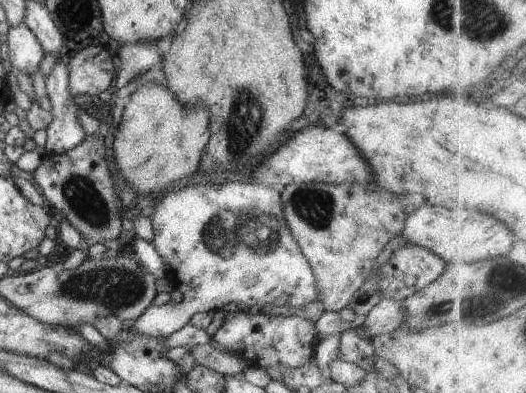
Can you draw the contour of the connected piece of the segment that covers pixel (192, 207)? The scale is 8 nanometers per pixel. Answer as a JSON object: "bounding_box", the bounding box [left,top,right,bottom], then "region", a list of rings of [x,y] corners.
{"bounding_box":[132,178,319,337],"region":[[[226,178],[220,181],[213,180],[213,183],[200,183],[191,184],[189,186],[177,189],[176,191],[167,192],[164,196],[159,196],[157,203],[154,205],[154,210],[150,215],[153,229],[153,247],[157,250],[157,253],[161,255],[163,261],[167,265],[166,279],[169,279],[176,288],[182,292],[182,299],[178,303],[169,302],[162,306],[153,306],[150,309],[145,310],[133,324],[132,330],[136,334],[147,334],[153,337],[167,337],[175,331],[179,331],[182,327],[187,325],[195,313],[201,313],[204,311],[219,310],[219,307],[226,303],[239,303],[239,305],[289,305],[289,307],[305,307],[309,303],[319,301],[319,287],[315,283],[315,275],[311,269],[309,261],[303,257],[299,245],[295,243],[287,223],[285,223],[285,217],[283,215],[283,199],[281,195],[273,188],[262,186],[259,182],[244,181],[241,178]]]}

